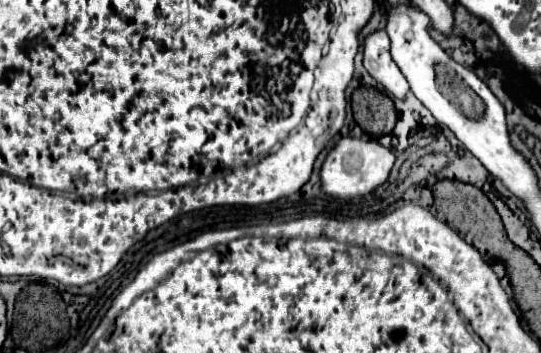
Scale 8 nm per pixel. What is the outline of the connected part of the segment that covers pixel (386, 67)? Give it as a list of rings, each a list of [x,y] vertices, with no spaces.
[[[375,31],[363,43],[363,65],[385,93],[397,99],[405,99],[405,95],[409,93],[409,83],[405,81],[405,75],[393,61],[389,49],[391,41],[387,33]]]

